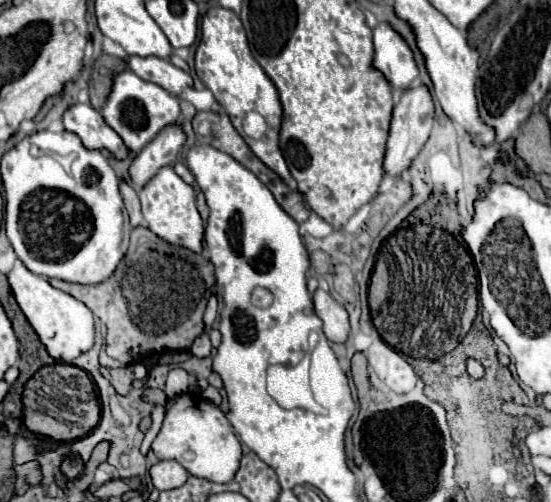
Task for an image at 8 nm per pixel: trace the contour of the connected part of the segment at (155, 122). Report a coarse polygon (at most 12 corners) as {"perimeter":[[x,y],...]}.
{"perimeter":[[125,68],[101,116],[131,152],[181,118],[179,98]]}

